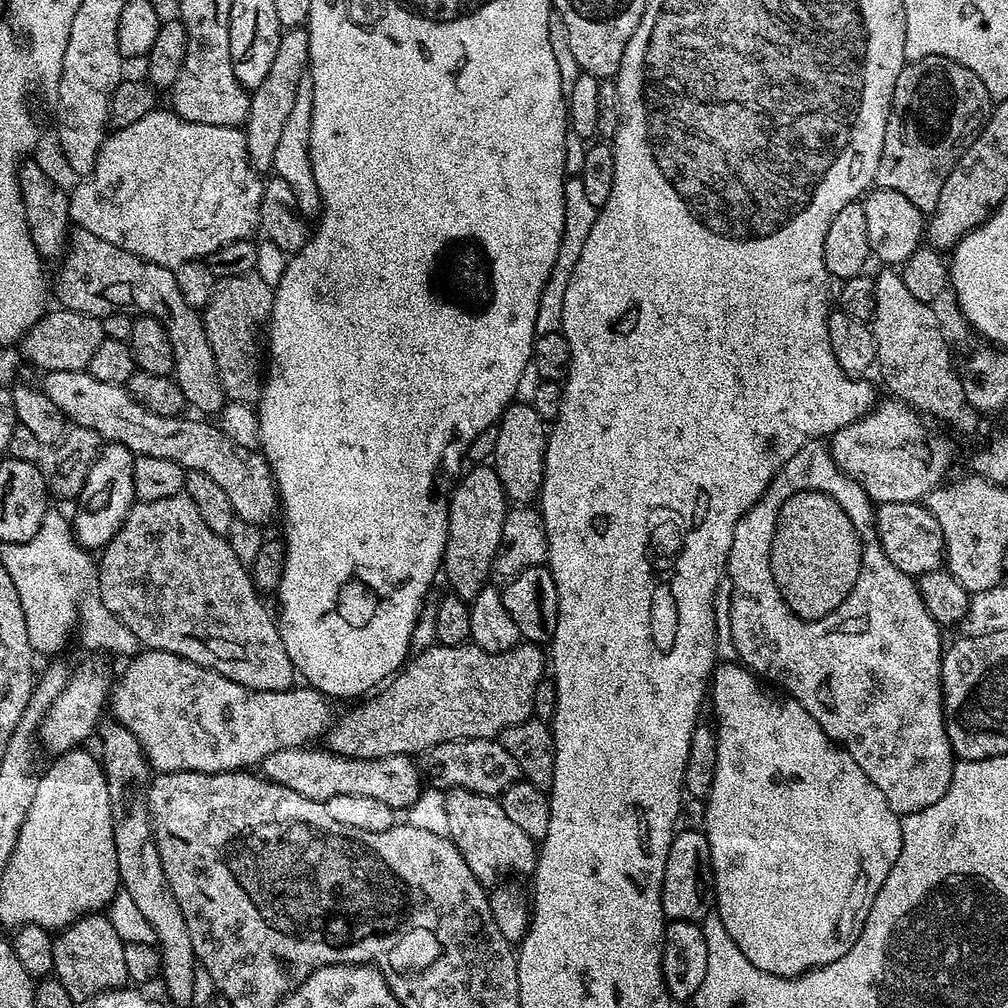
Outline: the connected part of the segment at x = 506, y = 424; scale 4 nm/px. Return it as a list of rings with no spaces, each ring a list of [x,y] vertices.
[[[513,402],[501,414],[498,423],[497,446],[491,456],[491,463],[504,487],[509,501],[520,506],[528,506],[539,497],[544,481],[544,455],[548,445],[549,429],[546,421],[534,410],[531,403]]]

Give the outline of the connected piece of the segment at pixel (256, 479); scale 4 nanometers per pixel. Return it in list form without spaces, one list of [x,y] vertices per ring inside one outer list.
[[[58,370],[57,372],[43,373],[42,390],[58,410],[62,410],[65,421],[71,422],[77,428],[89,428],[94,430],[101,441],[114,444],[125,444],[136,456],[149,456],[150,458],[170,458],[170,462],[178,462],[188,472],[201,472],[206,478],[214,478],[218,486],[222,486],[226,498],[230,498],[230,506],[236,511],[237,517],[251,524],[267,526],[272,519],[277,519],[281,511],[280,494],[276,487],[276,477],[272,474],[272,467],[264,459],[259,451],[238,446],[238,442],[230,442],[226,434],[215,423],[207,424],[207,419],[184,420],[183,415],[163,416],[154,414],[142,406],[129,394],[123,384],[111,384],[110,382],[98,382],[87,370],[71,372],[70,370]]]

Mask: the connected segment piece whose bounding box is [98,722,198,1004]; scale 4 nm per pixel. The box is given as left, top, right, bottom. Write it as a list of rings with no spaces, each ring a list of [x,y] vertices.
[[[101,723],[99,759],[104,766],[104,777],[112,803],[114,826],[114,850],[118,854],[118,870],[123,891],[134,898],[135,905],[149,920],[160,949],[160,976],[168,996],[176,1004],[188,1004],[196,992],[198,961],[194,954],[194,942],[190,942],[190,930],[186,930],[186,918],[182,918],[182,906],[166,882],[162,858],[158,854],[156,836],[152,833],[152,819],[148,813],[148,785],[150,765],[144,747],[125,724]]]

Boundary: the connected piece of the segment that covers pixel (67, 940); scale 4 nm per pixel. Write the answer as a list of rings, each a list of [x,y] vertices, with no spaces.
[[[104,914],[83,916],[68,927],[59,929],[53,939],[55,979],[66,986],[66,994],[70,994],[73,1002],[87,1002],[104,992],[113,992],[129,983],[126,974],[125,942],[118,936],[109,917]]]

